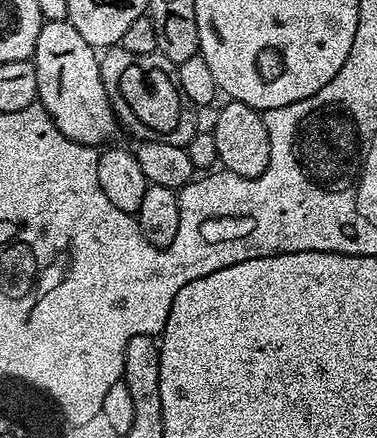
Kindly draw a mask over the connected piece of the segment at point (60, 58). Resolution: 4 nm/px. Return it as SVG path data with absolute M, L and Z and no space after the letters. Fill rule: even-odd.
M49 20L38 34L34 63L38 74L38 103L48 111L54 126L79 144L107 145L116 132L118 114L106 94L97 49L92 48L67 20Z

